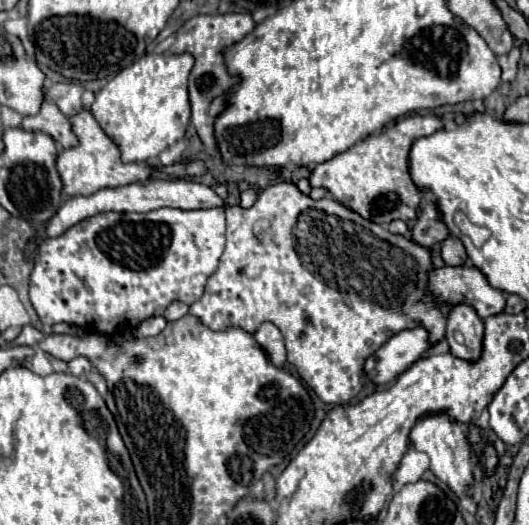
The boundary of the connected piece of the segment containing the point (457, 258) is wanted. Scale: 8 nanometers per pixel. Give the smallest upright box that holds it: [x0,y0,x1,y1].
[441,235,467,265]

